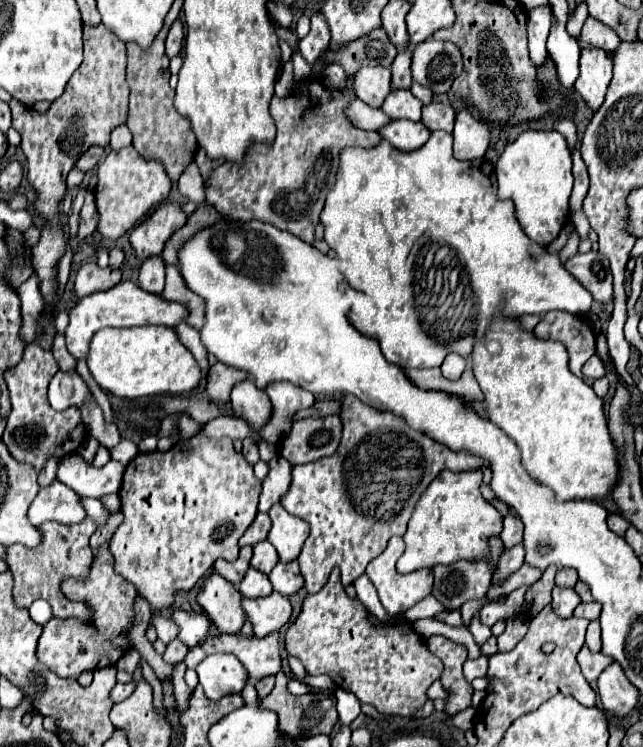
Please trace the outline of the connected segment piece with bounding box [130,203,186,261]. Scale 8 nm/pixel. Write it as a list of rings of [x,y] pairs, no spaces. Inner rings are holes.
[[[162,203],[148,219],[144,219],[130,233],[130,245],[136,251],[136,259],[144,261],[152,255],[160,255],[166,241],[186,223],[186,215],[176,203]]]

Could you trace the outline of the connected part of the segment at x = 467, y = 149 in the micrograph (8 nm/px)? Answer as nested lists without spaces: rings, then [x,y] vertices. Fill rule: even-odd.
[[[460,111],[454,123],[454,157],[456,159],[478,159],[484,157],[490,145],[490,131],[484,123],[474,119],[470,111]]]

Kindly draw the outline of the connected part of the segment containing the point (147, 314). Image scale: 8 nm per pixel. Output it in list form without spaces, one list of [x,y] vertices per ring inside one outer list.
[[[120,281],[116,287],[92,293],[76,303],[70,311],[70,325],[66,329],[66,347],[76,359],[88,357],[88,343],[92,335],[104,327],[138,327],[138,325],[168,325],[176,327],[184,321],[184,307],[180,303],[168,303],[162,295],[142,291],[132,281]]]

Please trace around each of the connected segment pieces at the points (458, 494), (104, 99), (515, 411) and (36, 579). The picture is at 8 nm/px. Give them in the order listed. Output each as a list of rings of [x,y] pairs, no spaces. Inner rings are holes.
[[[444,469],[422,493],[410,521],[408,531],[404,535],[406,551],[398,559],[398,571],[400,573],[412,573],[422,567],[434,567],[438,563],[450,565],[460,559],[478,559],[488,551],[488,537],[498,535],[502,531],[502,515],[482,497],[480,493],[482,483],[482,471],[448,471]]]
[[[102,23],[96,27],[84,25],[84,61],[70,77],[64,93],[52,101],[46,113],[38,113],[33,107],[16,99],[10,101],[12,127],[22,135],[22,151],[28,161],[28,179],[36,187],[36,211],[50,219],[50,225],[42,229],[40,243],[32,249],[32,267],[40,277],[40,287],[46,303],[54,293],[56,263],[64,253],[64,231],[58,225],[58,203],[66,193],[66,175],[74,167],[76,159],[92,145],[106,147],[110,131],[126,121],[128,115],[128,83],[126,83],[126,43],[122,43]]]
[[[500,317],[486,331],[484,339],[476,341],[472,351],[474,377],[484,391],[486,413],[494,425],[498,425],[520,449],[522,463],[528,475],[536,483],[554,491],[558,503],[572,499],[604,499],[620,481],[618,447],[610,437],[608,421],[604,415],[602,399],[594,395],[594,389],[568,369],[566,347],[558,341],[538,339],[534,333],[522,331],[514,317]]]
[[[86,517],[84,523],[76,523],[76,525],[60,525],[60,523],[44,523],[40,525],[40,531],[44,535],[40,547],[36,549],[28,549],[24,545],[12,545],[8,547],[8,559],[6,563],[10,565],[10,571],[14,573],[14,597],[18,601],[20,607],[30,607],[30,603],[34,599],[46,599],[52,605],[52,613],[54,617],[80,617],[82,609],[78,603],[70,601],[62,591],[60,591],[60,583],[68,577],[72,577],[72,573],[82,573],[82,579],[88,577],[88,571],[92,567],[92,551],[88,545],[88,539],[92,537],[92,529],[96,531],[96,523]]]

